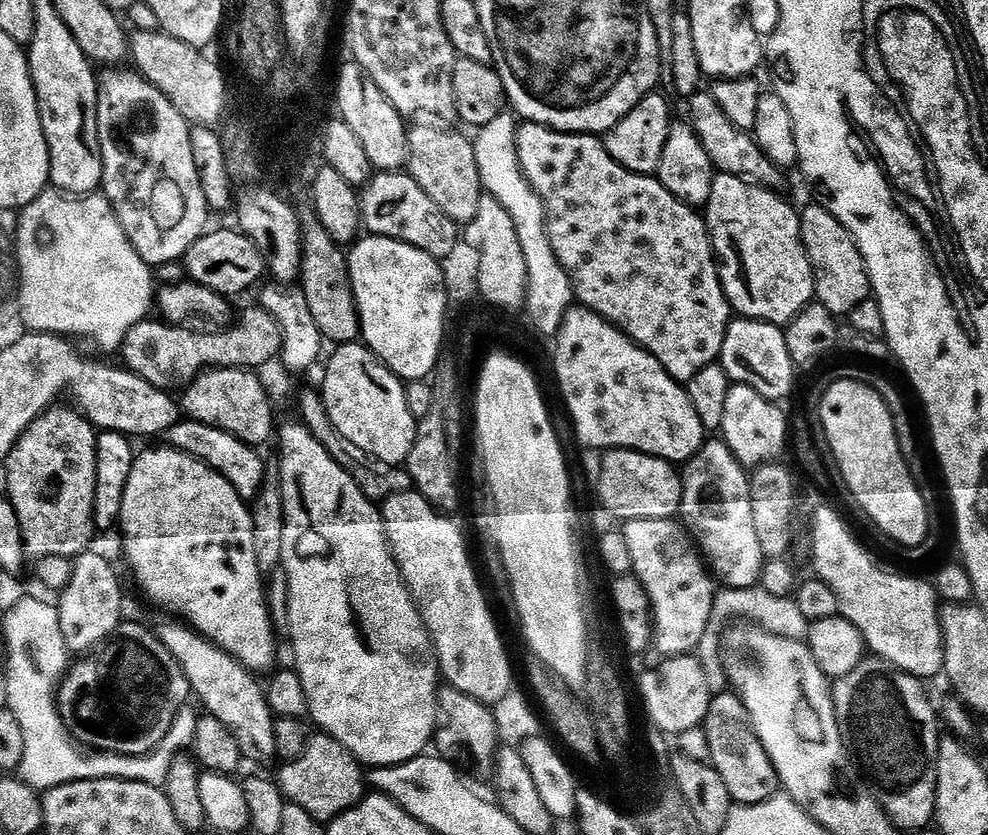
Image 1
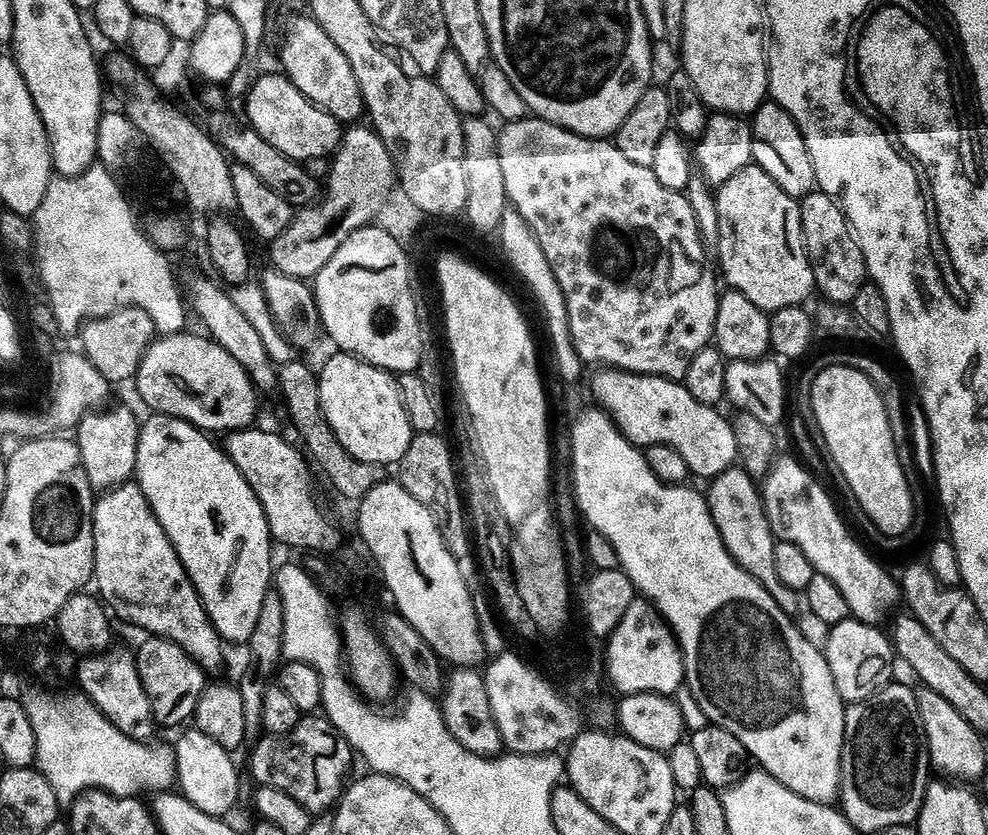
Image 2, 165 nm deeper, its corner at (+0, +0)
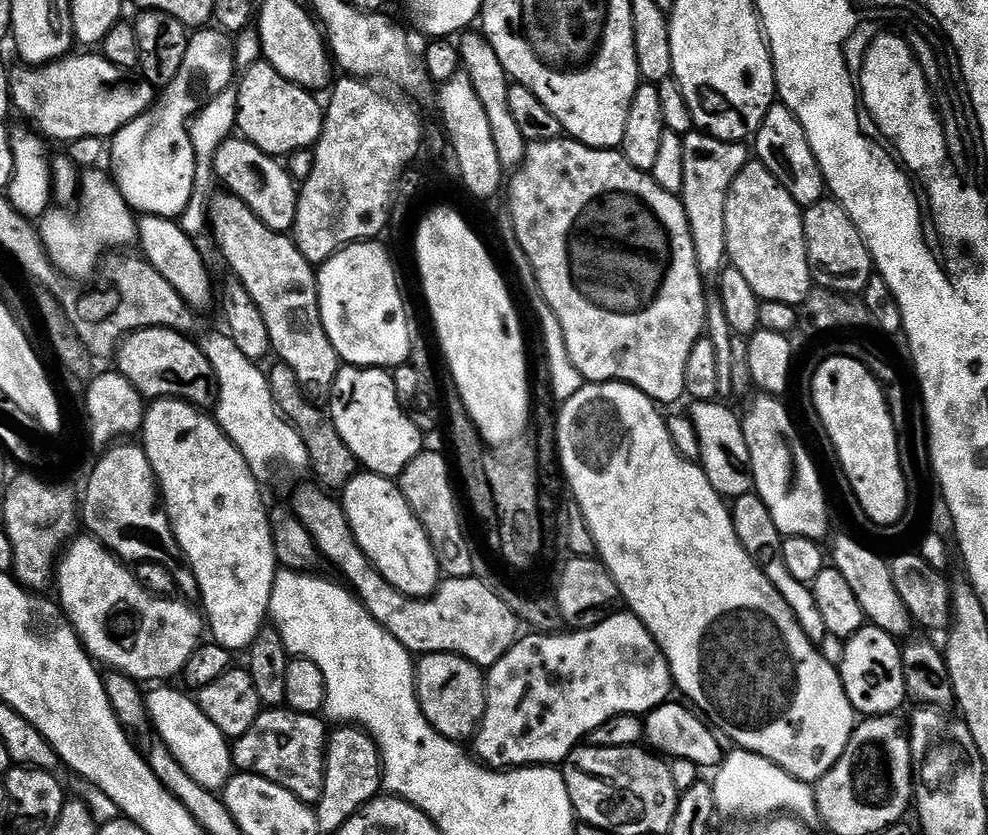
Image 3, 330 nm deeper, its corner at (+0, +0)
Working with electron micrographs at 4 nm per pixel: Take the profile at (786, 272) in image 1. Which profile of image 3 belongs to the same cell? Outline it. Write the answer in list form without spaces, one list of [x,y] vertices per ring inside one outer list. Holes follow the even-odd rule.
[[[749,162],[733,179],[725,203],[725,242],[728,243],[727,259],[731,267],[737,268],[750,282],[754,294],[761,301],[786,302],[797,306],[804,303],[814,287],[804,237],[804,214],[801,205],[790,198],[790,194],[778,182],[764,164]]]

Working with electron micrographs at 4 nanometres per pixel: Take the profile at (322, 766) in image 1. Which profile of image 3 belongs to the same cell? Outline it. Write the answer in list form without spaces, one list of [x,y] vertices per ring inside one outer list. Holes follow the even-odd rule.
[[[284,706],[261,711],[254,726],[235,737],[231,745],[232,763],[241,773],[266,778],[290,790],[305,804],[315,805],[324,789],[324,757],[328,755],[330,735],[323,723],[319,715],[307,716]]]

